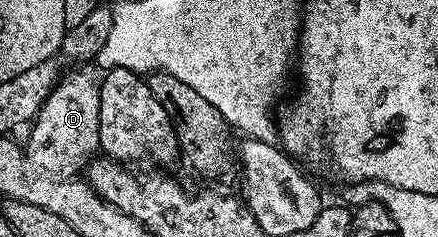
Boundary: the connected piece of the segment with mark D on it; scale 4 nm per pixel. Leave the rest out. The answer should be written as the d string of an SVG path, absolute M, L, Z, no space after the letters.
M93 67L77 68L80 69L65 73L50 91L42 109L29 125L30 137L24 143L26 159L38 171L62 178L77 177L99 151L101 79Z

